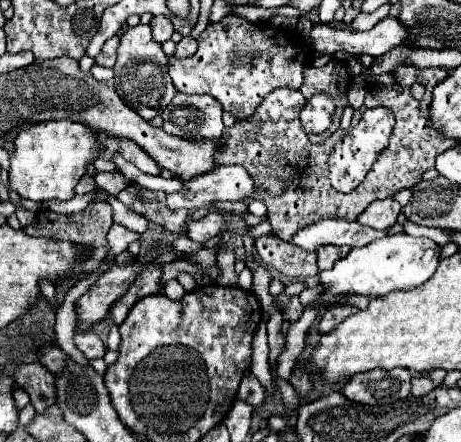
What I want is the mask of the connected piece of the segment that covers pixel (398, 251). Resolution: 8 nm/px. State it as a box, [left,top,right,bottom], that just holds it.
[320,234,440,296]

